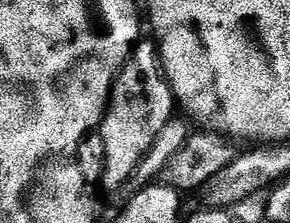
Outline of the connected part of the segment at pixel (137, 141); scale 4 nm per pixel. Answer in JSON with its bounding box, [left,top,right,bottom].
[99,41,175,190]

